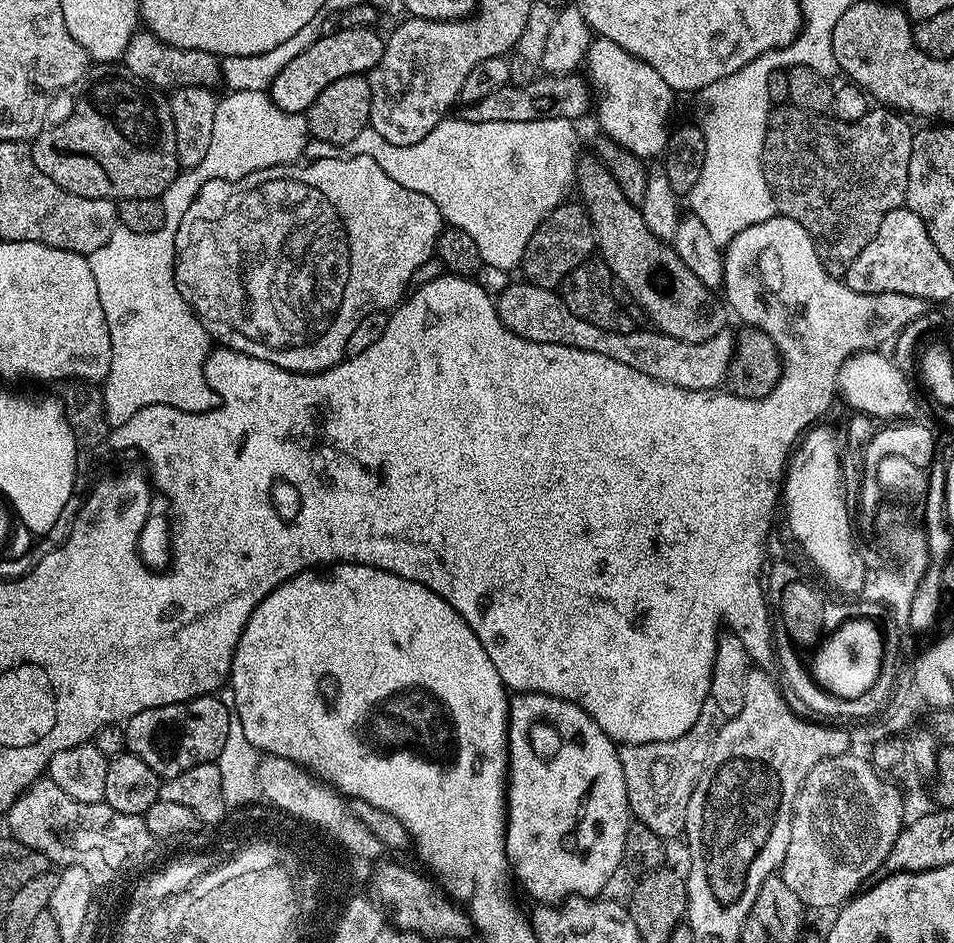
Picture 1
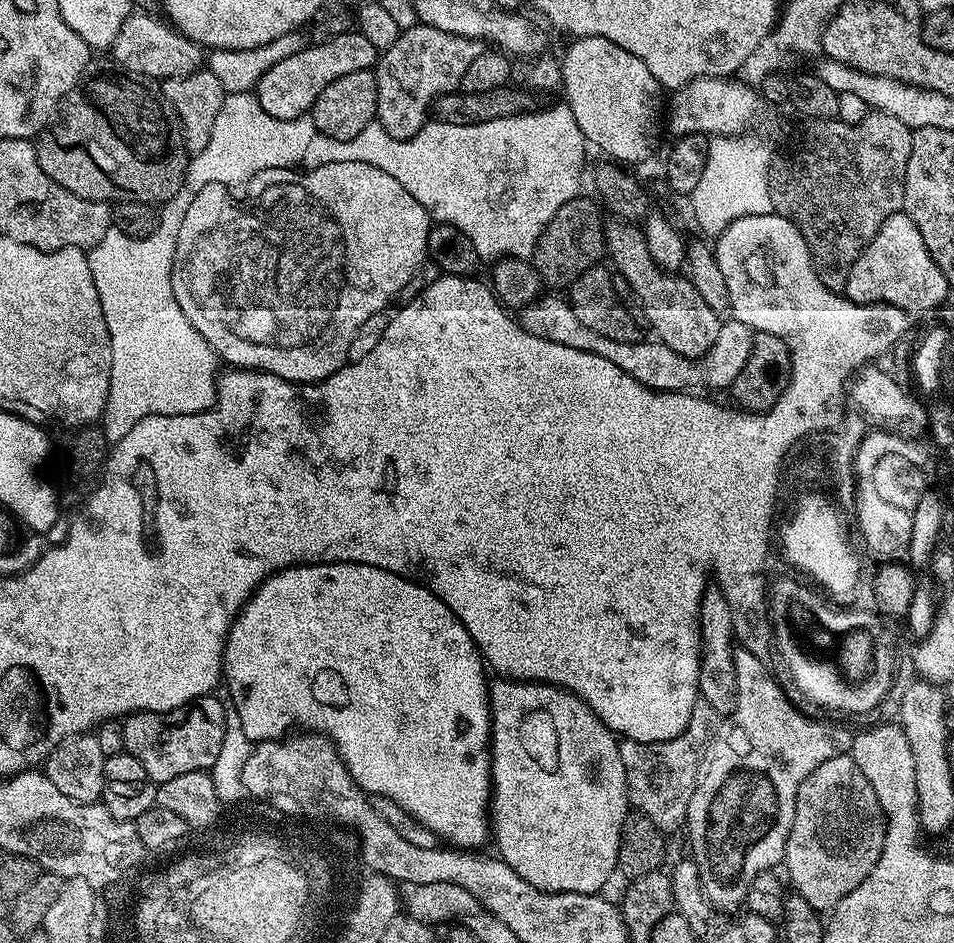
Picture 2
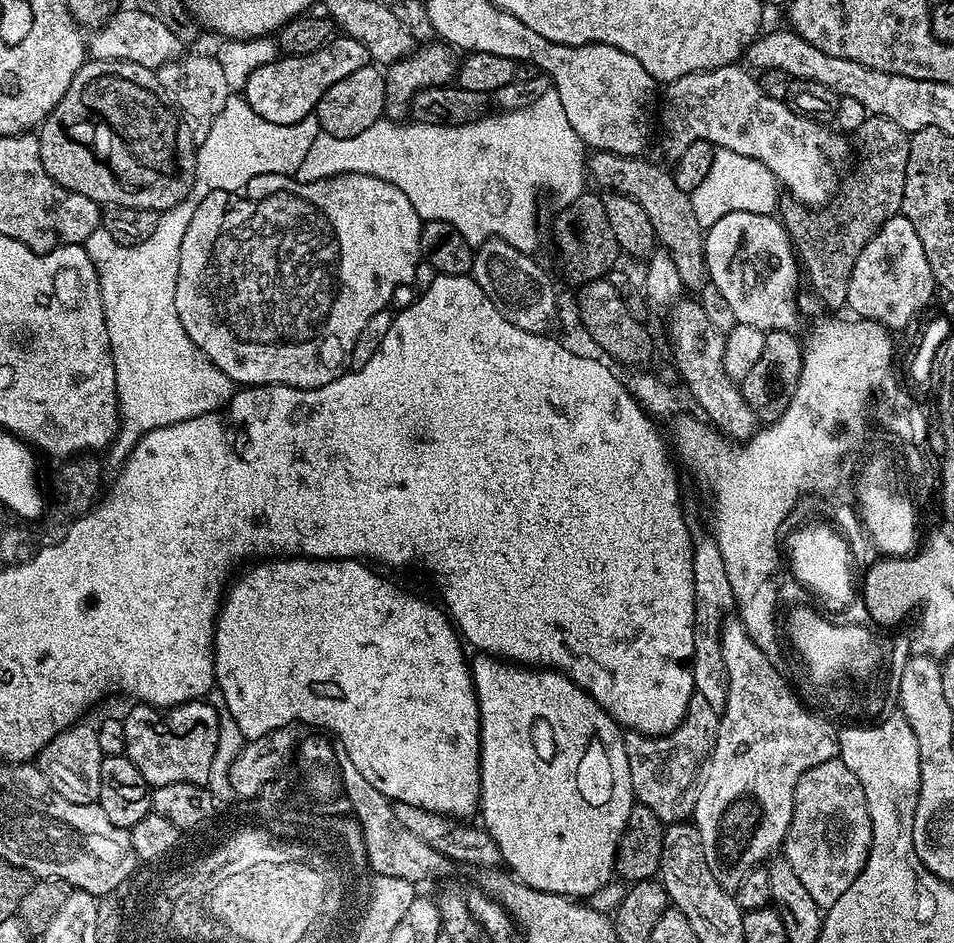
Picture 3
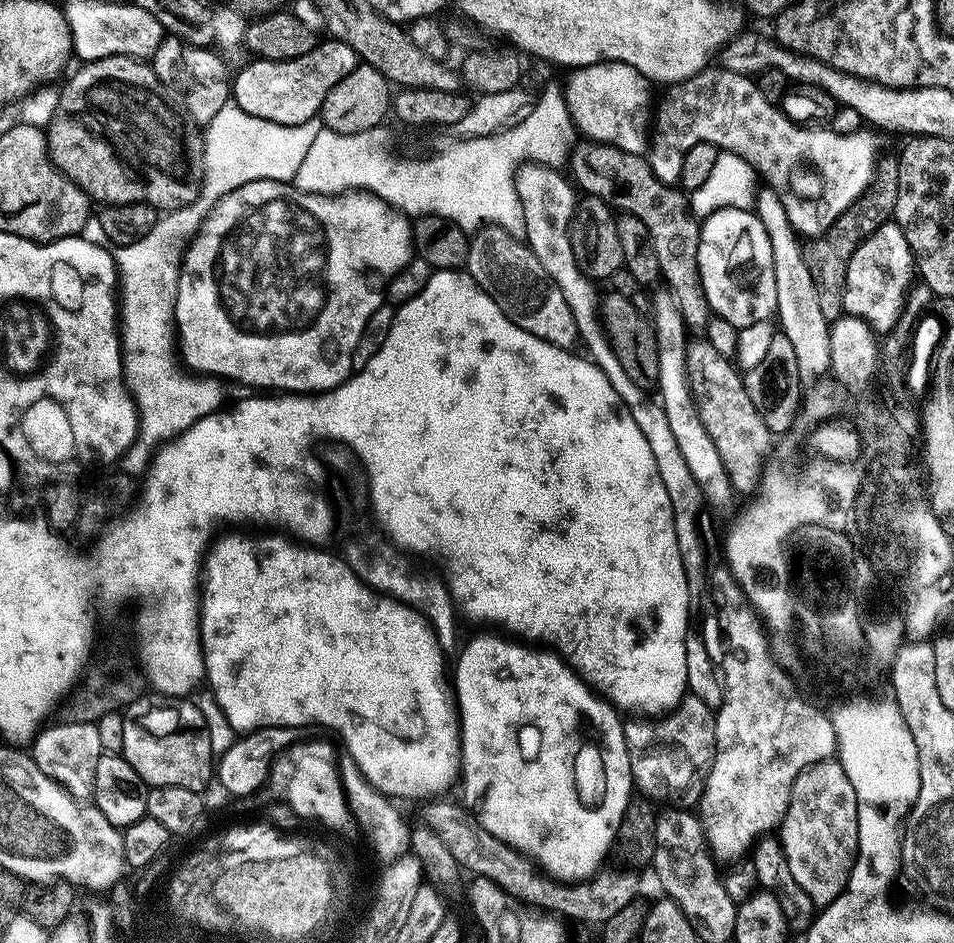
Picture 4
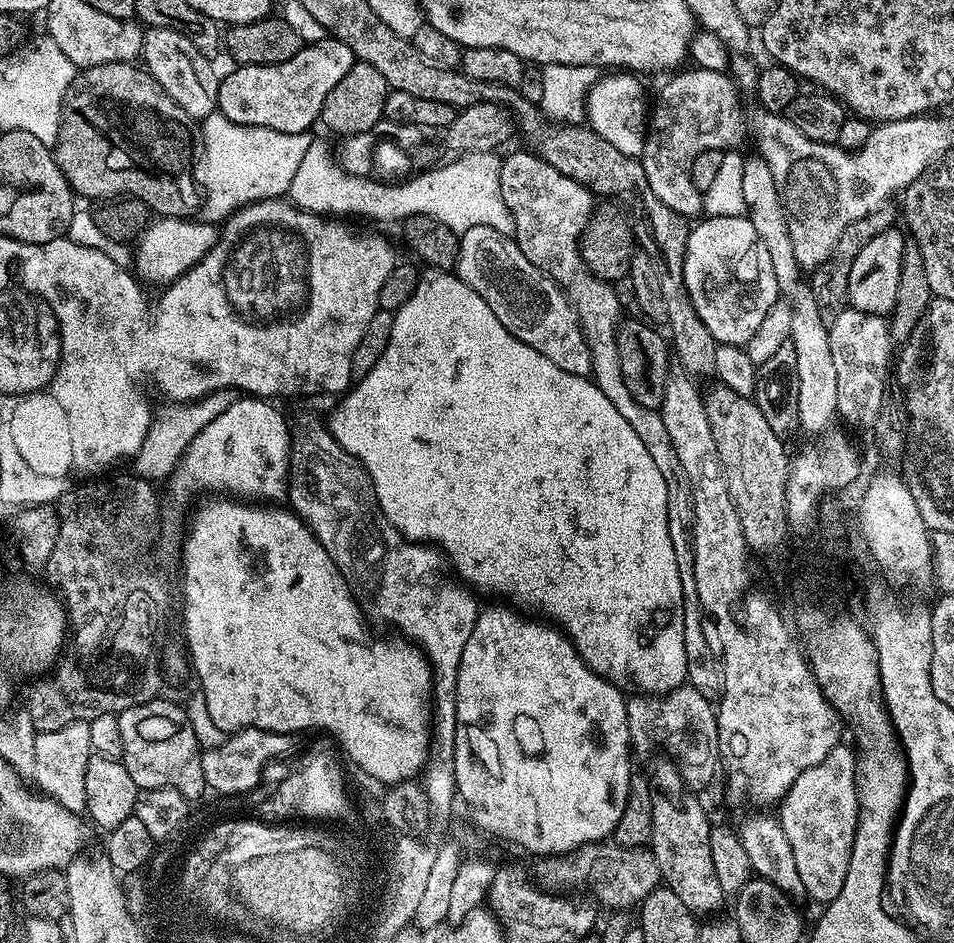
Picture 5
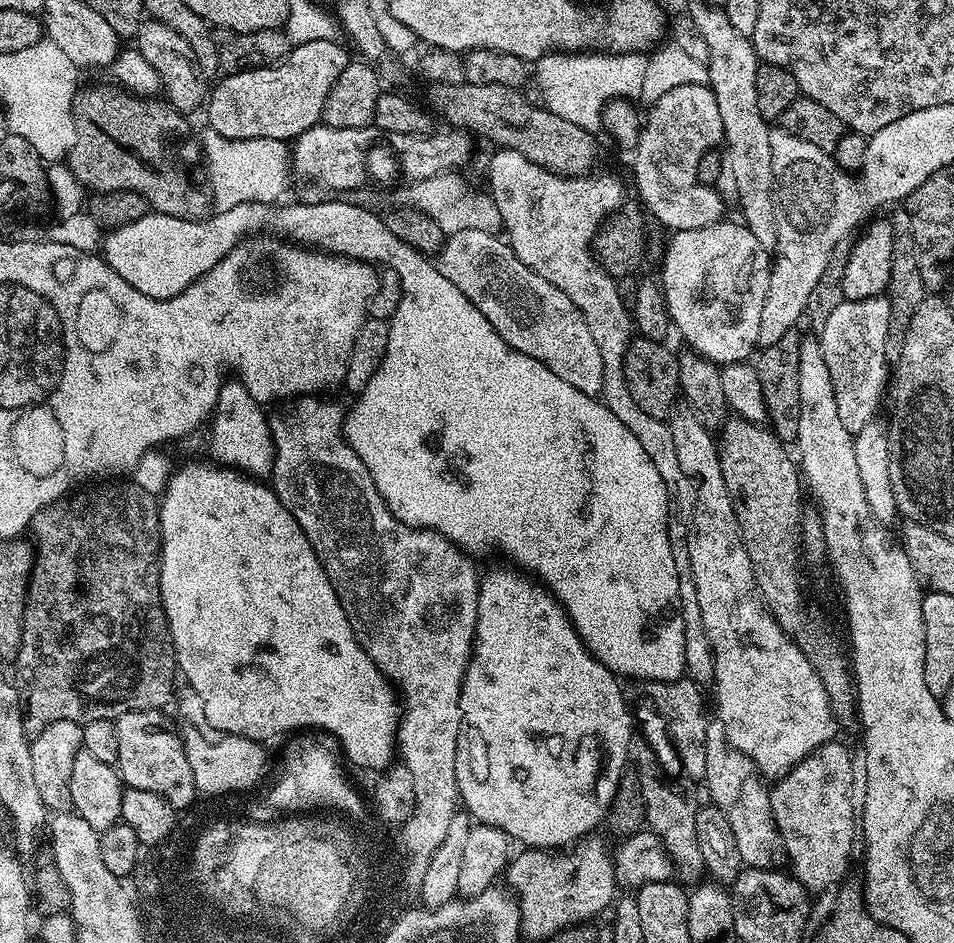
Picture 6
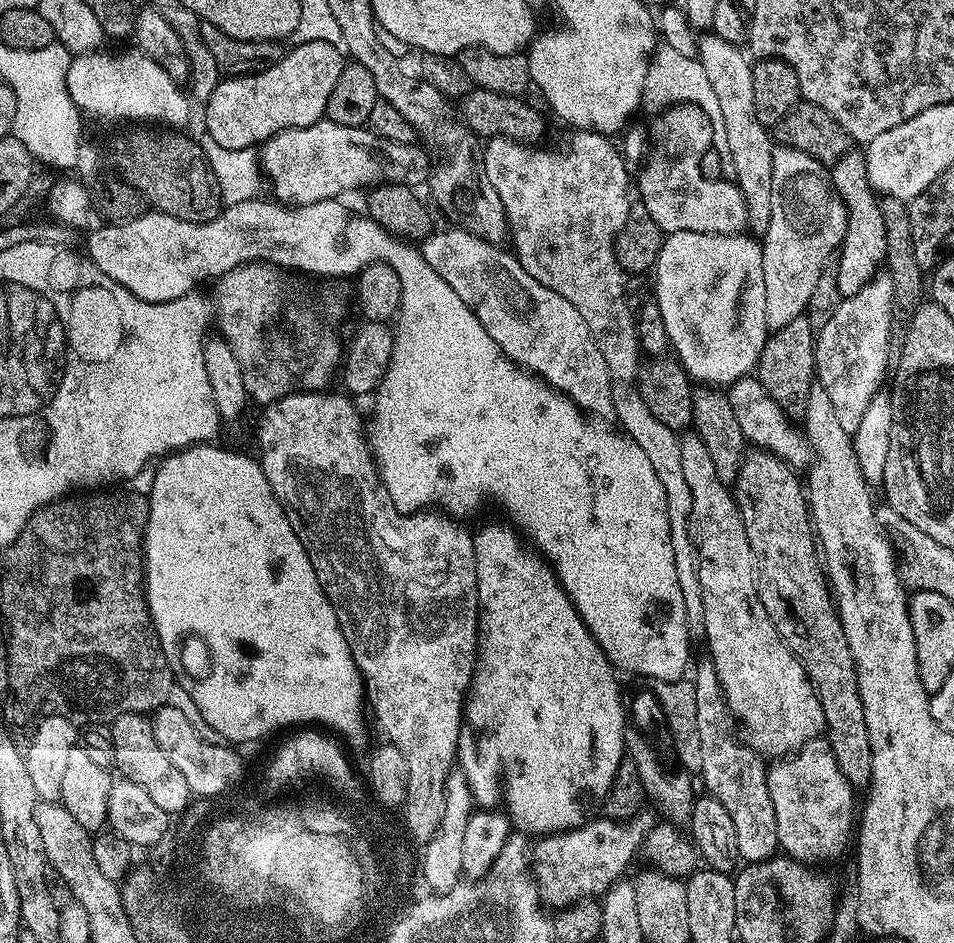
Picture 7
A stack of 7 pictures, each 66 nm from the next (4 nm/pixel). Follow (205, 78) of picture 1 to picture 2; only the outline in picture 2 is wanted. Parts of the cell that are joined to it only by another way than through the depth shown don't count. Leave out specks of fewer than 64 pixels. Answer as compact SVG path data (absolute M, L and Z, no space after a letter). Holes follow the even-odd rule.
M132 14L124 22L110 49L110 55L120 63L117 65L125 72L157 82L201 71L206 60L205 49L177 32L171 23L160 20L155 20L152 14Z

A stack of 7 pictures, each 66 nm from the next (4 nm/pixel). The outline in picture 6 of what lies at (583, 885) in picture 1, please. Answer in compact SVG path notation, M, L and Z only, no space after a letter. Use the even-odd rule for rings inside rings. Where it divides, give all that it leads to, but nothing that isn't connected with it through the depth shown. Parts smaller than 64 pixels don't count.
M507 567L483 573L480 582L476 638L472 641L472 656L468 660L468 669L460 691L460 729L456 751L456 785L460 791L458 800L475 823L501 828L513 841L521 840L521 845L530 848L560 850L595 833L599 829L596 827L605 823L608 808L618 790L620 776L630 760L630 745L634 739L632 716L628 713L628 704L624 701L624 692L620 689L621 681L616 673L602 666L598 658L588 653L588 647L580 640L580 635L572 627L571 620L555 596L531 575L515 567Z

